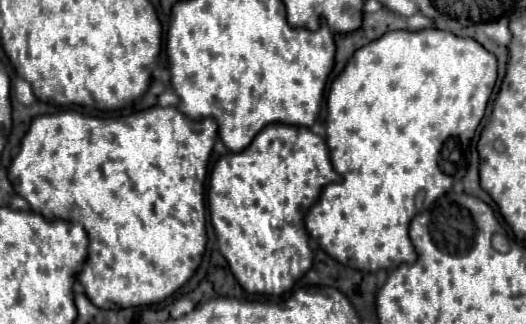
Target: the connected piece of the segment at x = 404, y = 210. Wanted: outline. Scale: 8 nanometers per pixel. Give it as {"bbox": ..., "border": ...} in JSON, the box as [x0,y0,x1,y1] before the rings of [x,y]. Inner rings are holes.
{"bbox":[306,28,498,272],"border":[[[426,28],[426,30],[420,30],[420,32],[394,30],[394,32],[388,32],[374,42],[362,46],[360,50],[356,50],[356,54],[346,64],[344,72],[332,82],[330,94],[328,94],[328,100],[326,100],[326,106],[328,106],[328,118],[326,118],[328,138],[326,138],[326,142],[328,142],[328,148],[330,148],[334,170],[342,176],[342,182],[328,184],[322,190],[318,204],[314,204],[310,208],[310,212],[306,214],[306,230],[322,246],[322,250],[328,252],[334,260],[338,260],[346,266],[352,266],[356,270],[364,270],[364,272],[376,272],[380,268],[392,270],[392,268],[398,268],[400,264],[416,262],[418,254],[416,254],[416,250],[410,242],[410,236],[408,236],[410,220],[418,214],[416,196],[418,196],[418,192],[424,192],[424,198],[430,198],[430,206],[432,206],[438,198],[442,198],[448,190],[452,190],[456,178],[462,178],[464,168],[466,168],[464,152],[468,150],[470,140],[474,138],[476,128],[480,126],[480,120],[482,120],[486,104],[492,96],[496,78],[498,78],[498,62],[496,62],[494,54],[490,54],[474,38],[460,38],[460,36],[454,36],[454,34],[444,32],[444,30],[434,30],[434,28]]]}

